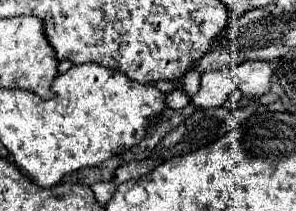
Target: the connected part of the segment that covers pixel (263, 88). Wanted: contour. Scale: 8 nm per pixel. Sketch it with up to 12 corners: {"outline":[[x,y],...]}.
{"outline":[[267,61],[233,67],[245,97],[269,91],[273,69]]}

